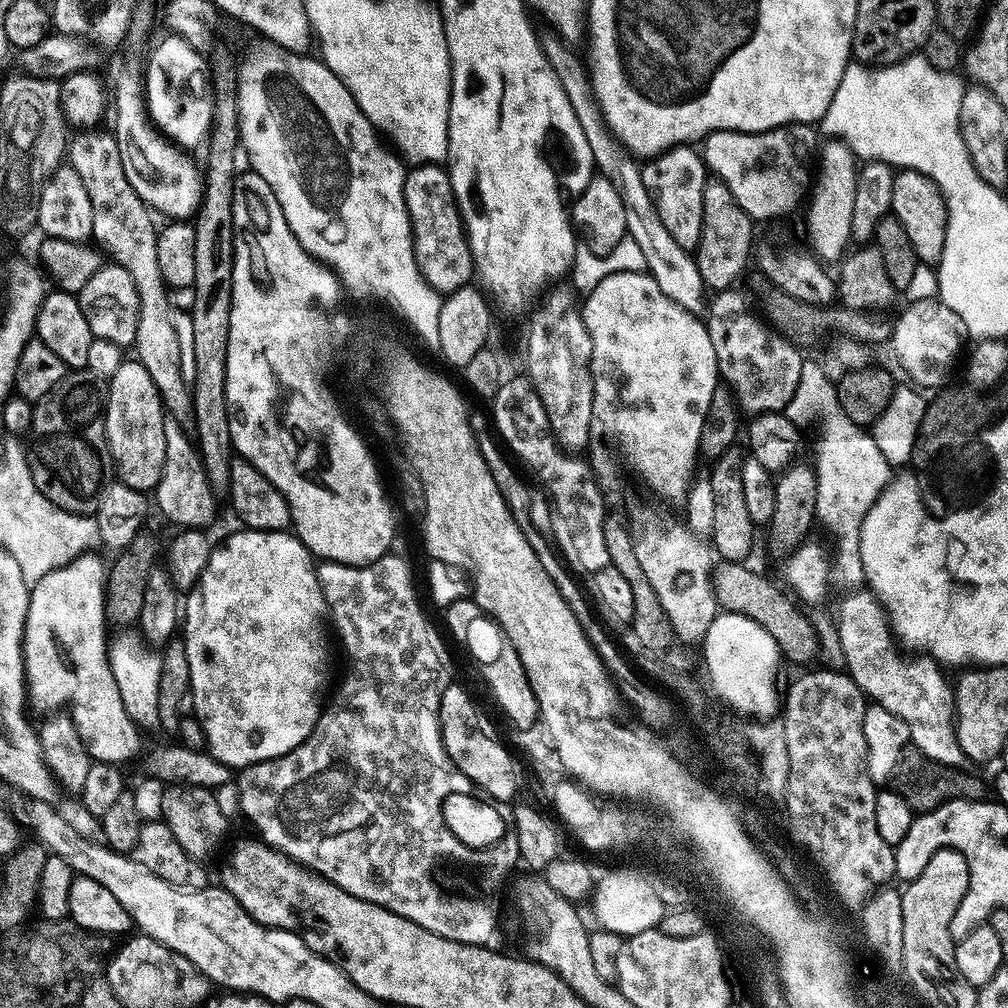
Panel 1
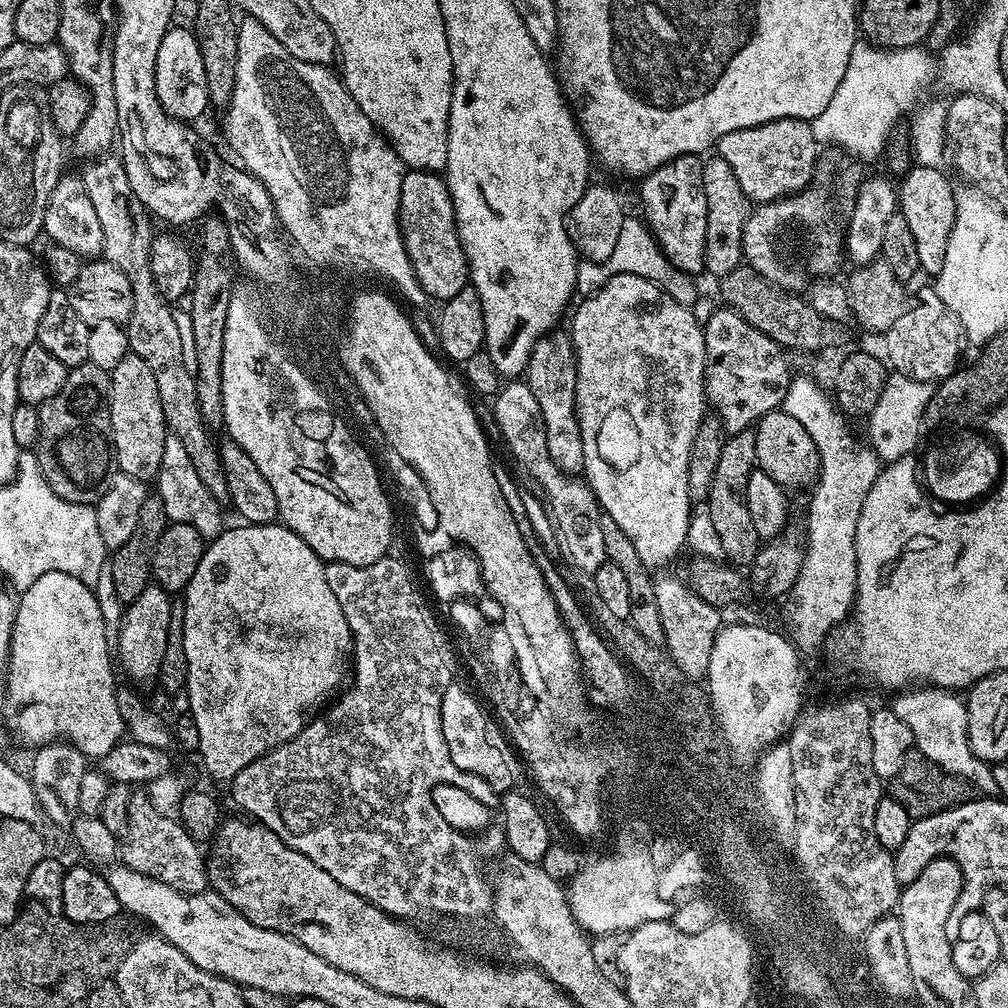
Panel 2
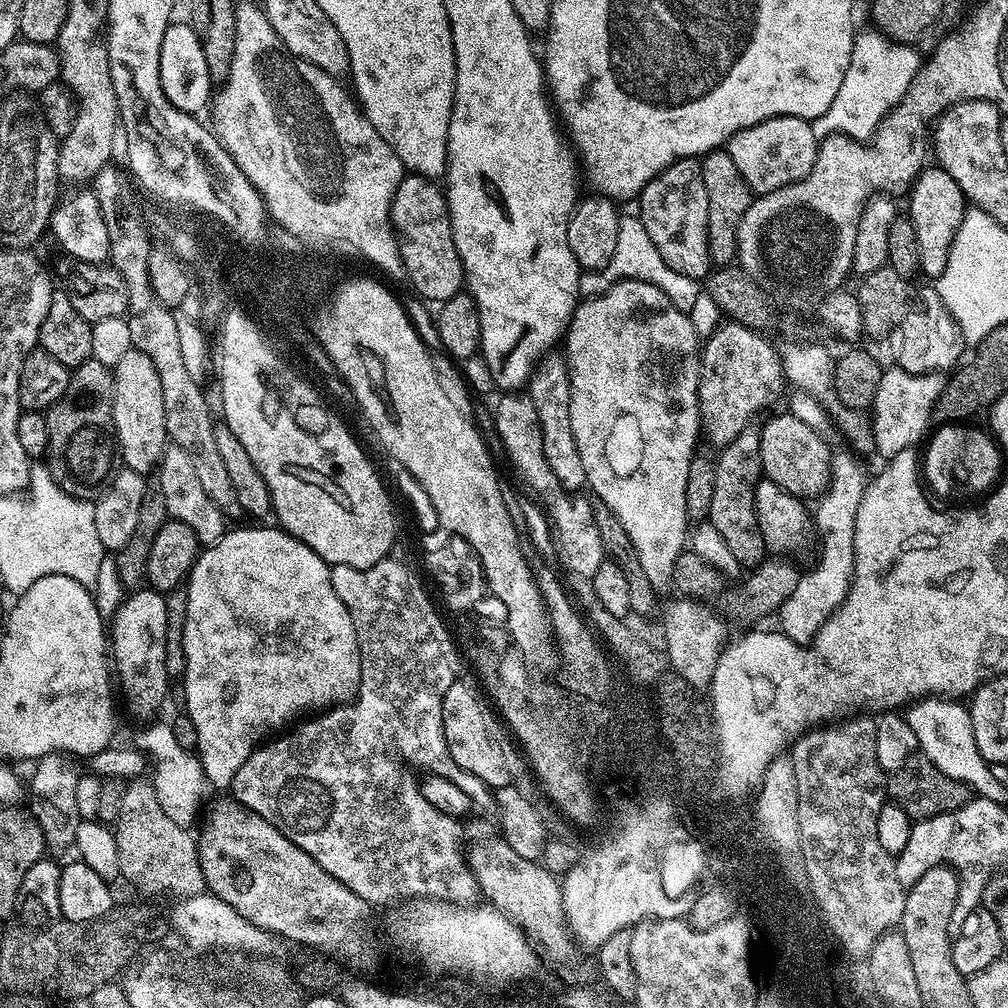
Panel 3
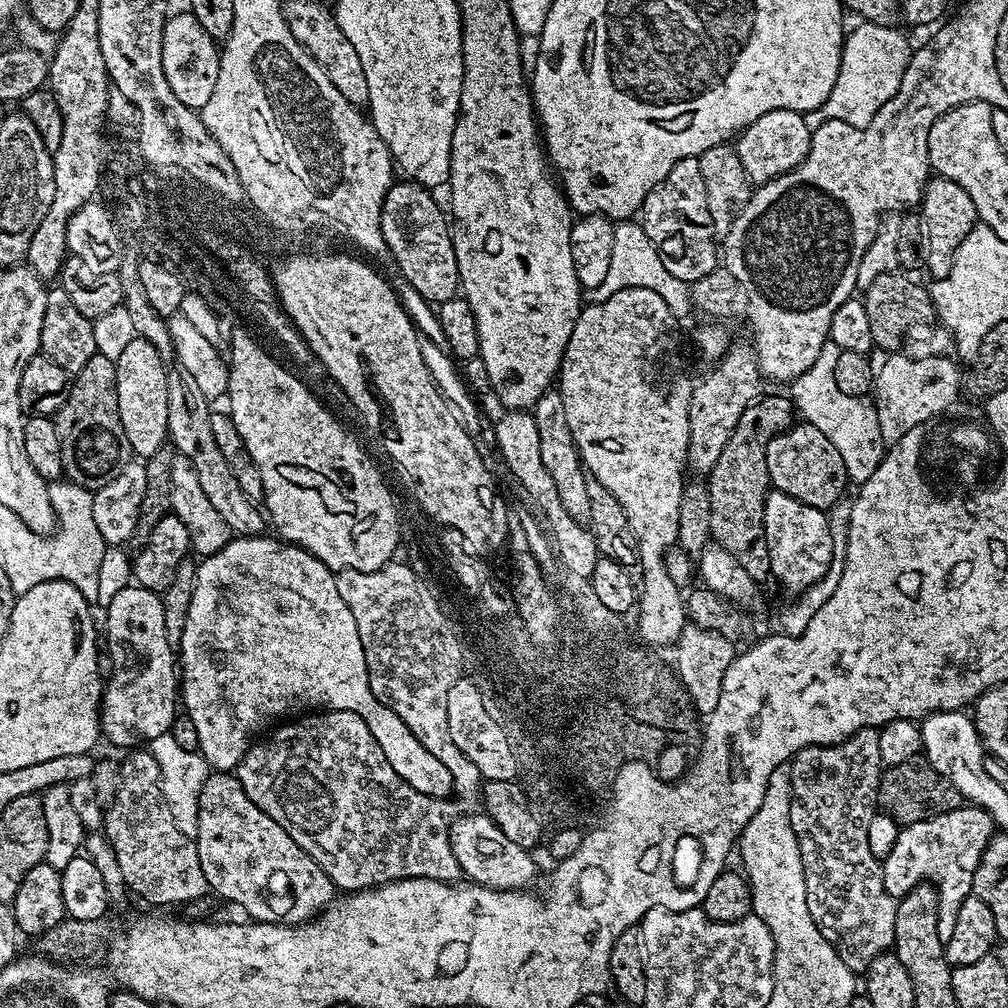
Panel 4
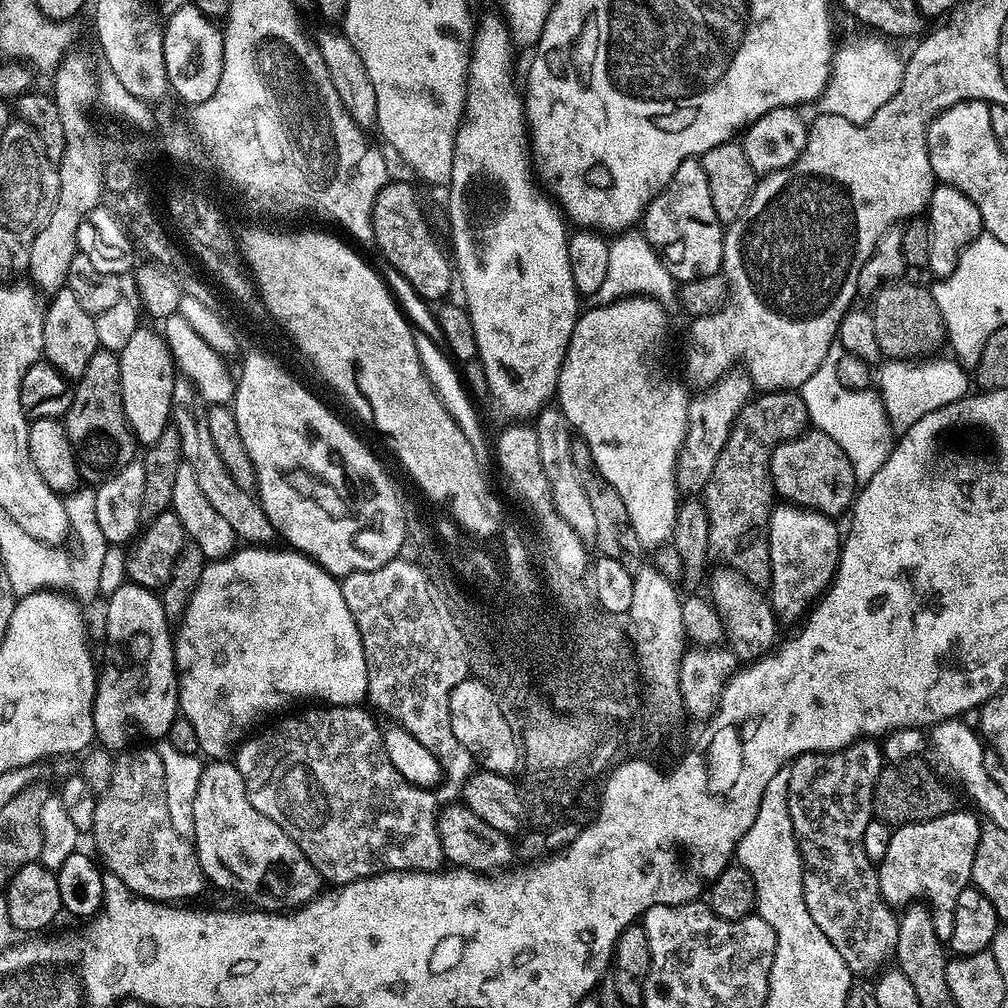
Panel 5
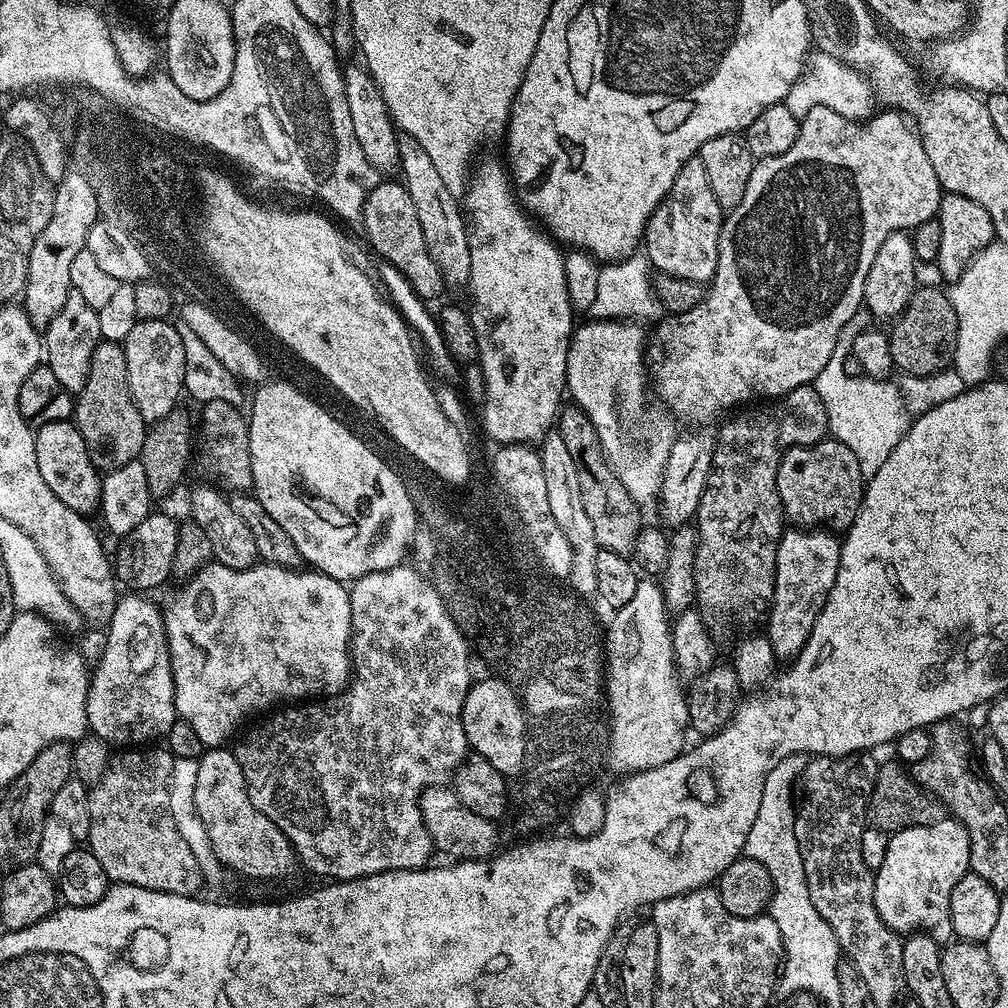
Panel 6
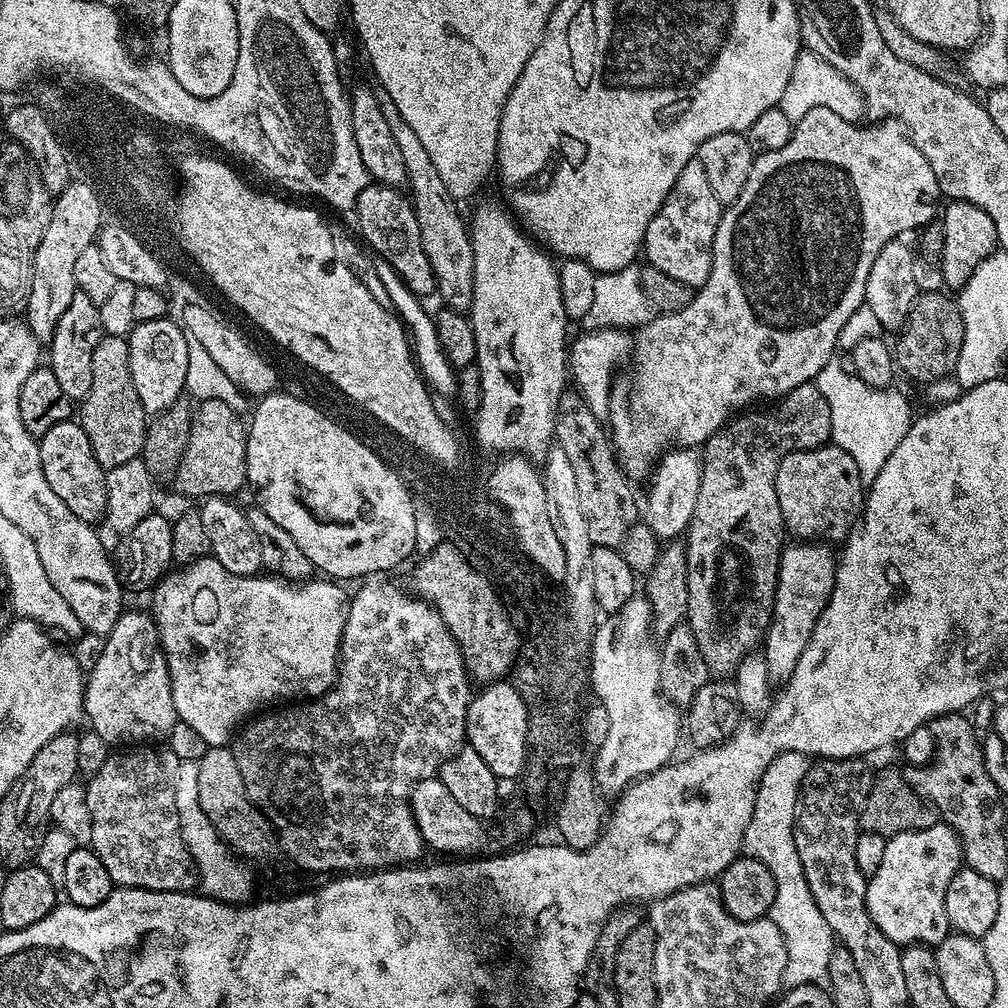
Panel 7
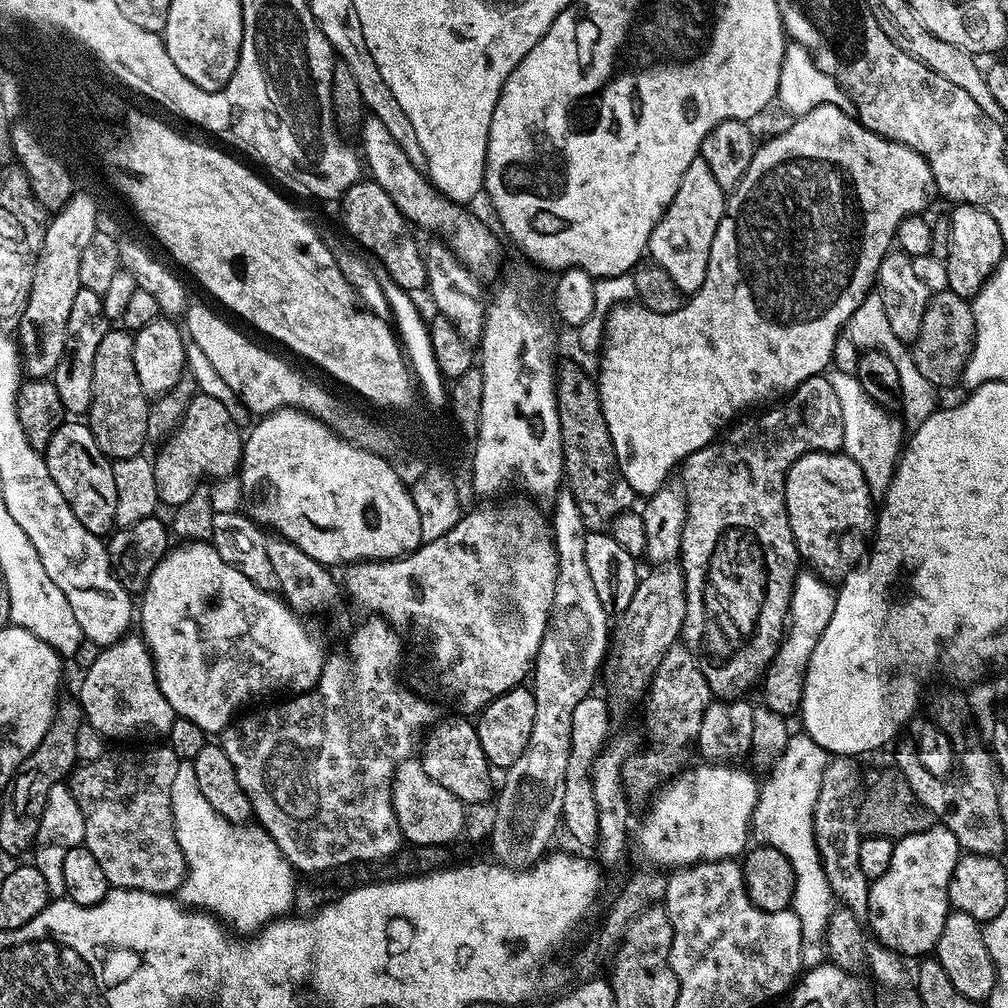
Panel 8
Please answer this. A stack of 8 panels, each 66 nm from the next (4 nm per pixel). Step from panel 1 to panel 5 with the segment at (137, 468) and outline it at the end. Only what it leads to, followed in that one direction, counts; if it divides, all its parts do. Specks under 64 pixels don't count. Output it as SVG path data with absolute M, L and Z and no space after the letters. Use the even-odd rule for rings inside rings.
M147 326L136 328L133 336L127 340L126 346L122 346L118 354L122 404L132 433L144 446L158 442L158 438L162 438L164 431L170 427L174 386L178 379L176 362L168 341L157 329L156 332Z

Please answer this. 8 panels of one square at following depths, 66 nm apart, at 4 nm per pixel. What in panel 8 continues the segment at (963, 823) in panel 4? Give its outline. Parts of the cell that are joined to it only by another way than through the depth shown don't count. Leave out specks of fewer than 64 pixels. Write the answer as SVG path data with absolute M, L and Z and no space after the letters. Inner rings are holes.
M933 826L895 841L890 867L886 874L871 881L868 889L866 924L871 935L905 958L924 958L935 953L950 911L950 878L961 855L958 838L943 826Z

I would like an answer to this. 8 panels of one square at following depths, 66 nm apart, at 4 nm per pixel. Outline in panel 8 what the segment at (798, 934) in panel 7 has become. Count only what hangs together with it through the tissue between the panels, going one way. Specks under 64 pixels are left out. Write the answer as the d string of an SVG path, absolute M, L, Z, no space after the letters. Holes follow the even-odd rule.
M807 734L789 735L785 750L767 773L768 781L759 785L760 797L756 799L756 809L752 815L752 832L761 845L778 850L790 862L796 875L796 889L792 895L791 911L796 913L802 926L801 965L815 966L825 963L825 936L828 918L834 909L832 888L824 873L820 860L818 831L812 825L812 815L816 812L816 799L820 787L826 784L830 754Z

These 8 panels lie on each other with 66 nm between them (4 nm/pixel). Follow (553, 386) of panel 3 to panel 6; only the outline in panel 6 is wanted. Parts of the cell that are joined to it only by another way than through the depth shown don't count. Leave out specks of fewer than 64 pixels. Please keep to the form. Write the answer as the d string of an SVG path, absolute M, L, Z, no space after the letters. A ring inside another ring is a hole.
M558 430L544 433L538 444L538 451L542 458L542 474L546 474L546 499L550 502L550 514L554 514L554 522L558 522L558 528L566 534L572 550L571 591L580 598L588 595L591 597L598 582L594 562L598 562L598 554L602 549L598 538L594 538L594 526L582 506L582 490L578 487L578 473L572 455Z

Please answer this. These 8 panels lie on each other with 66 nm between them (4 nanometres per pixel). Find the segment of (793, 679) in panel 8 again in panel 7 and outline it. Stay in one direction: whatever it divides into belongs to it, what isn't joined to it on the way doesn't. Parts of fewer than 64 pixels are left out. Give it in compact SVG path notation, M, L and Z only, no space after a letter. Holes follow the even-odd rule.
M792 542L780 554L780 573L776 583L776 597L772 607L772 621L768 634L762 641L762 653L772 682L787 682L802 658L802 650L814 634L818 618L826 610L830 594L834 590L837 557L824 542ZM796 543L796 544L792 544Z

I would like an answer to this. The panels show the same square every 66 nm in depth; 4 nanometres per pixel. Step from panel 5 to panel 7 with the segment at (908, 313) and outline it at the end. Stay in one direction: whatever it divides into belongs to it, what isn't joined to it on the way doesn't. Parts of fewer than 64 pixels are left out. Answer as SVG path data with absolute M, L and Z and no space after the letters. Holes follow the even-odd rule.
M943 291L924 292L917 295L914 306L906 318L904 327L899 329L900 336L894 340L894 355L896 367L912 380L917 380L920 386L927 386L938 379L951 377L958 366L958 354L962 354L962 314L960 305Z

